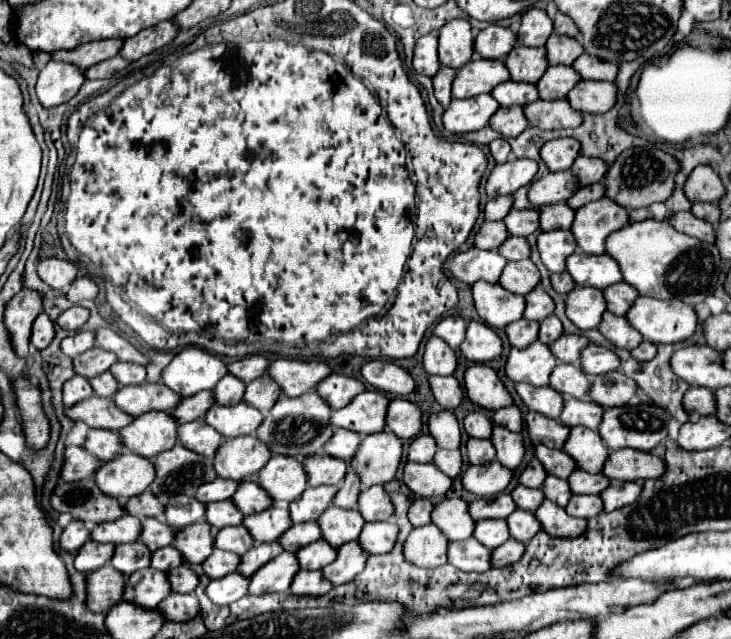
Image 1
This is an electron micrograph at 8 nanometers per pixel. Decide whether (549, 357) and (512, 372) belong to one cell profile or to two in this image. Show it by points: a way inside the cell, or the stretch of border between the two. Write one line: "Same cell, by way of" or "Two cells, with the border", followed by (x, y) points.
Same cell, by way of (533, 366)

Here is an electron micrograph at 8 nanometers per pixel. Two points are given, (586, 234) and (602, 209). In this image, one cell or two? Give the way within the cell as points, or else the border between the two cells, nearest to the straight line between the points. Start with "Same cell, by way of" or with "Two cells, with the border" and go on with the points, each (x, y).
Same cell, by way of (591, 221)

